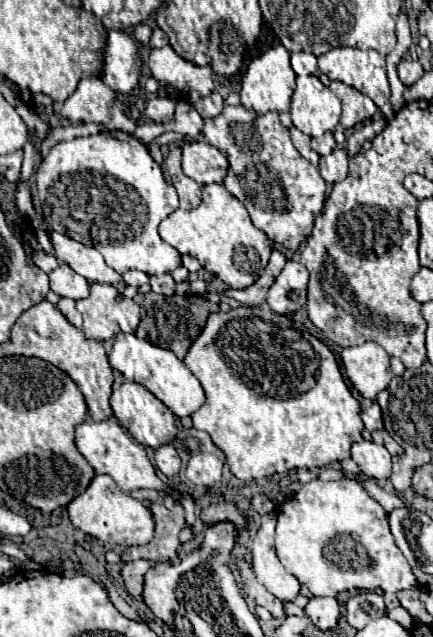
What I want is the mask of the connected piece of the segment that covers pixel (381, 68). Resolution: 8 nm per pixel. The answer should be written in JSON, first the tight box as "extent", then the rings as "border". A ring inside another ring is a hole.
{"extent":[319,47,391,115],"border":[[[337,47],[331,49],[329,53],[319,57],[319,71],[325,73],[331,81],[341,81],[349,87],[355,87],[357,91],[361,91],[363,95],[371,97],[373,103],[385,113],[391,115],[391,105],[389,105],[389,81],[387,81],[387,71],[385,71],[385,59],[373,51],[361,51],[361,49],[353,49],[353,47]]]}

